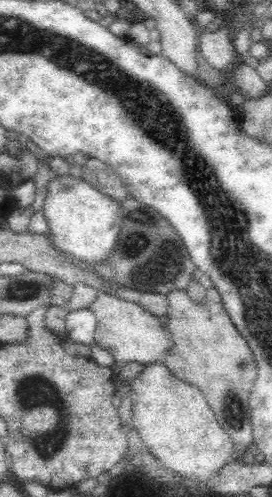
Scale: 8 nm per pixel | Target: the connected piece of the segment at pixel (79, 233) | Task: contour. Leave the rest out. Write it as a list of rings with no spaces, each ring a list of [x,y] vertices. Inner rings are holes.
[[[54,173],[45,187],[42,215],[48,223],[47,236],[55,247],[60,247],[68,255],[86,260],[101,260],[110,250],[120,233],[123,220],[121,202],[102,193],[82,176]]]

